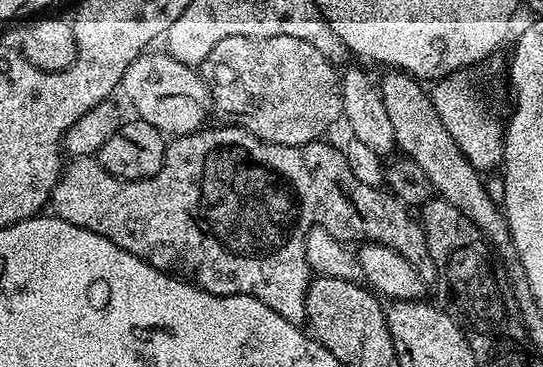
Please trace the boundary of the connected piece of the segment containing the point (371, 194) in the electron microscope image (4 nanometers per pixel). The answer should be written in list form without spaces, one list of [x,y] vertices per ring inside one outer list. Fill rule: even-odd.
[[[207,126],[198,132],[191,132],[188,136],[174,137],[165,150],[161,170],[149,177],[148,180],[119,180],[115,176],[110,176],[95,156],[74,157],[64,167],[57,186],[53,186],[53,194],[49,201],[50,211],[65,222],[73,222],[73,226],[81,226],[85,230],[93,230],[93,234],[101,234],[105,238],[109,238],[109,242],[113,242],[121,250],[141,258],[147,264],[152,264],[157,270],[166,272],[168,276],[177,276],[180,280],[193,283],[209,294],[257,298],[261,302],[265,302],[265,306],[269,306],[269,310],[277,310],[277,314],[281,314],[281,318],[285,318],[291,324],[299,324],[306,321],[307,318],[305,298],[307,297],[307,287],[310,286],[313,279],[313,273],[308,268],[305,258],[305,238],[307,231],[316,226],[329,230],[329,234],[333,234],[333,238],[337,238],[341,242],[359,240],[358,242],[368,244],[386,244],[390,248],[395,248],[411,262],[423,281],[431,282],[436,279],[435,263],[429,254],[427,235],[423,233],[422,223],[416,217],[414,220],[407,213],[410,212],[408,205],[402,204],[396,196],[391,195],[390,191],[384,190],[382,187],[371,188],[369,185],[363,185],[357,181],[356,175],[349,170],[344,153],[336,145],[330,142],[314,142],[305,145],[268,144],[243,128],[236,126],[211,127]]]

